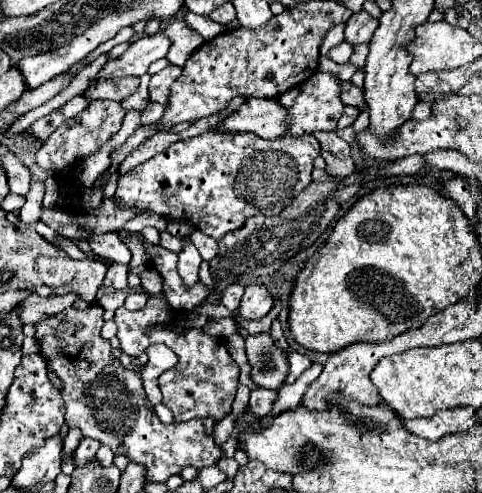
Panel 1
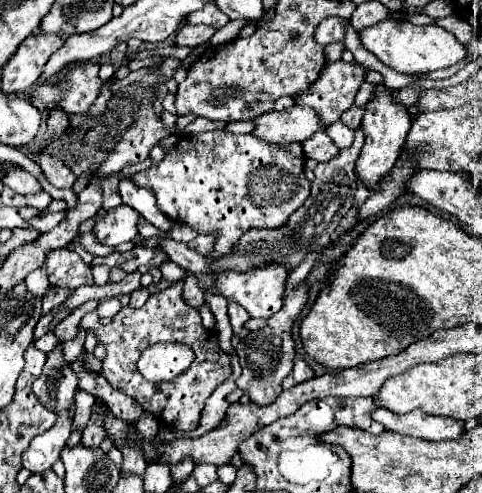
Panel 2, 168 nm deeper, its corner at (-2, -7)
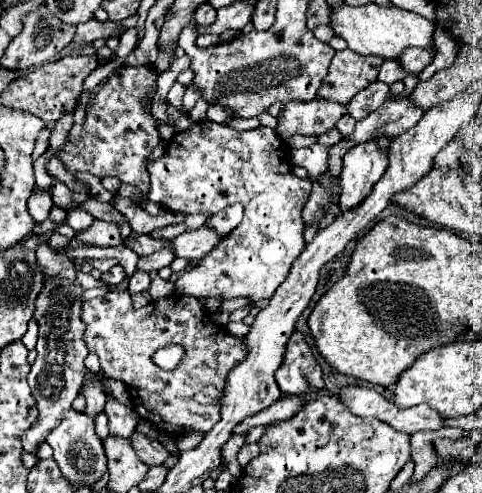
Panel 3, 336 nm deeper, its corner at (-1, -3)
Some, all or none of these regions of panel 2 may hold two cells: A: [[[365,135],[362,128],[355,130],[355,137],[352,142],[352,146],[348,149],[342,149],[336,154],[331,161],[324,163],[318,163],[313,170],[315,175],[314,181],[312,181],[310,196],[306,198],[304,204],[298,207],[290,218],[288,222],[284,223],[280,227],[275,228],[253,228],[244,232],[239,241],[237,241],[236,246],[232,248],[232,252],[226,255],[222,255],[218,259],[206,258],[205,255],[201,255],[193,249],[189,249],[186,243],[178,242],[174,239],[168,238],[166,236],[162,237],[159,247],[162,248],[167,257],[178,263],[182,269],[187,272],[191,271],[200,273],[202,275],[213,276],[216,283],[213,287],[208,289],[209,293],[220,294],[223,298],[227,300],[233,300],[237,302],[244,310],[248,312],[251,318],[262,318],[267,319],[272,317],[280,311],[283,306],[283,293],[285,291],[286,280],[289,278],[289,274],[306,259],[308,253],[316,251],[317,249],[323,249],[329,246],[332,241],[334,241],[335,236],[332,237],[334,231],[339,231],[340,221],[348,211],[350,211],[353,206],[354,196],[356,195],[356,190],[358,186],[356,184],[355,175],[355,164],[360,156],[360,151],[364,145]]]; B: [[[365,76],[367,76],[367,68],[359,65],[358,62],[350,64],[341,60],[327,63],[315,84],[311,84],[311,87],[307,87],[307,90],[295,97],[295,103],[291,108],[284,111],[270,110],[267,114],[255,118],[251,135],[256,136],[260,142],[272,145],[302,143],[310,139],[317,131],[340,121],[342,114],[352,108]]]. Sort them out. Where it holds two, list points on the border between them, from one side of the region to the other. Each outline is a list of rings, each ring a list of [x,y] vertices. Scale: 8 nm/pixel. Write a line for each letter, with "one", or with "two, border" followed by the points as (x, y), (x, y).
A: two, border (288, 274), (280, 263), (268, 263), (249, 271), (219, 270), (213, 276)
B: two, border (294, 103), (309, 106), (318, 115), (324, 128)

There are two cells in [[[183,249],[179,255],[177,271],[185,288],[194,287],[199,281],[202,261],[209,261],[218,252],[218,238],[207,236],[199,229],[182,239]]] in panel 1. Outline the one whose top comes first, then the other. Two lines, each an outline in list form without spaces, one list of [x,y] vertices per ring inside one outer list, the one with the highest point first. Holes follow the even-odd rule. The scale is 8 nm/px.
[[[199,229],[193,230],[192,234],[188,235],[187,238],[198,249],[198,253],[200,253],[203,261],[212,260],[218,252],[218,238],[207,236]]]
[[[184,237],[182,243],[183,249],[179,255],[177,271],[182,278],[182,285],[190,289],[199,281],[199,267],[203,259],[200,257],[198,249],[190,243],[189,238]]]

